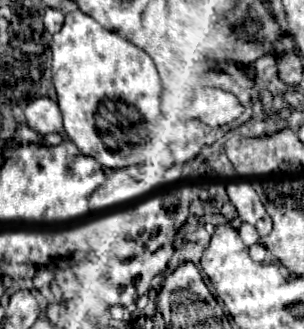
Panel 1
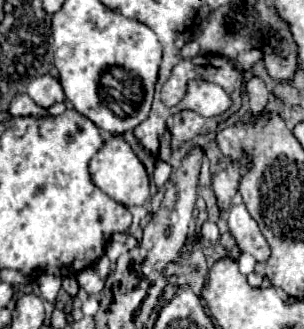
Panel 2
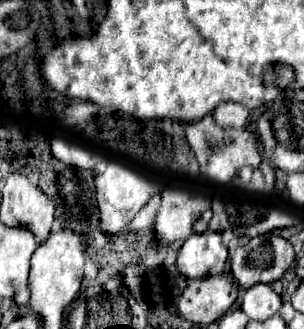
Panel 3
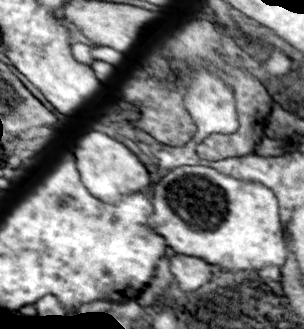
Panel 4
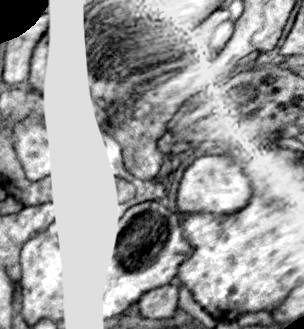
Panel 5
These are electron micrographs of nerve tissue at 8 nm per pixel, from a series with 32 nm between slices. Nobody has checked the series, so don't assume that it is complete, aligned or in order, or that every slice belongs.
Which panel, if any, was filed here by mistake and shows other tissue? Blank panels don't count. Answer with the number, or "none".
3

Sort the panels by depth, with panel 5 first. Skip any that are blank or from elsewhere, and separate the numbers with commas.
5, 4, 1, 2

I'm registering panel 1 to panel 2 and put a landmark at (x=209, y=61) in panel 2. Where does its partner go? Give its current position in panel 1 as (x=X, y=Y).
(x=215, y=70)

